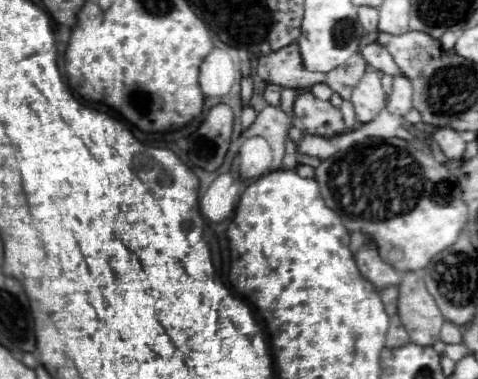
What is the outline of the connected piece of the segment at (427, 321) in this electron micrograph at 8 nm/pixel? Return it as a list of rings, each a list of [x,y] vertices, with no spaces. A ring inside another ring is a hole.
[[[413,271],[403,275],[397,305],[399,305],[399,317],[403,315],[403,327],[407,329],[409,339],[413,343],[435,345],[439,341],[443,317],[433,297],[429,297],[421,273]]]

